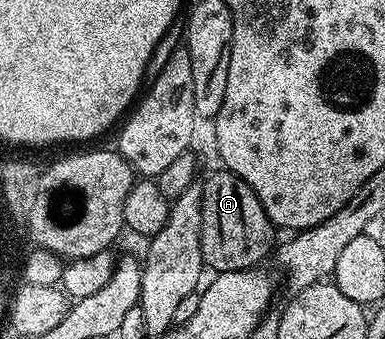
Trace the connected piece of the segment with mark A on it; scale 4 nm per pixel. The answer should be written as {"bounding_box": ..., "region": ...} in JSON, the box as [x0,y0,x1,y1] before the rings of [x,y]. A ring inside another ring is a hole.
{"bounding_box":[201,168,274,272],"region":[[[217,168],[201,186],[203,228],[201,229],[201,251],[206,267],[213,272],[222,270],[251,270],[274,249],[273,221],[263,212],[259,196],[239,176],[230,170]]]}

